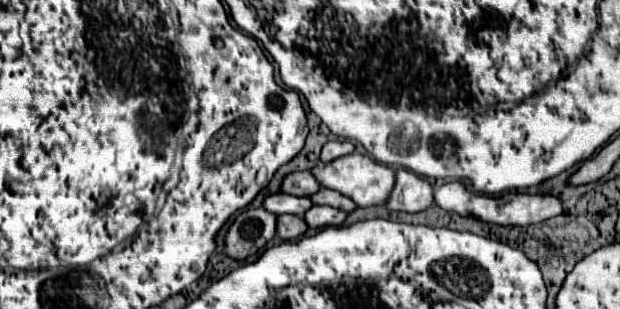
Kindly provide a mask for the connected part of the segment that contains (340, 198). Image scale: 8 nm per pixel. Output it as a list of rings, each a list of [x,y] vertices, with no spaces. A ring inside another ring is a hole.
[[[319,189],[317,193],[313,193],[313,195],[309,195],[309,199],[313,201],[313,205],[329,205],[329,207],[335,207],[335,209],[341,209],[341,211],[345,211],[345,213],[351,213],[357,205],[349,199],[349,197],[345,197],[345,195],[341,195],[339,191],[333,191],[333,189]]]

